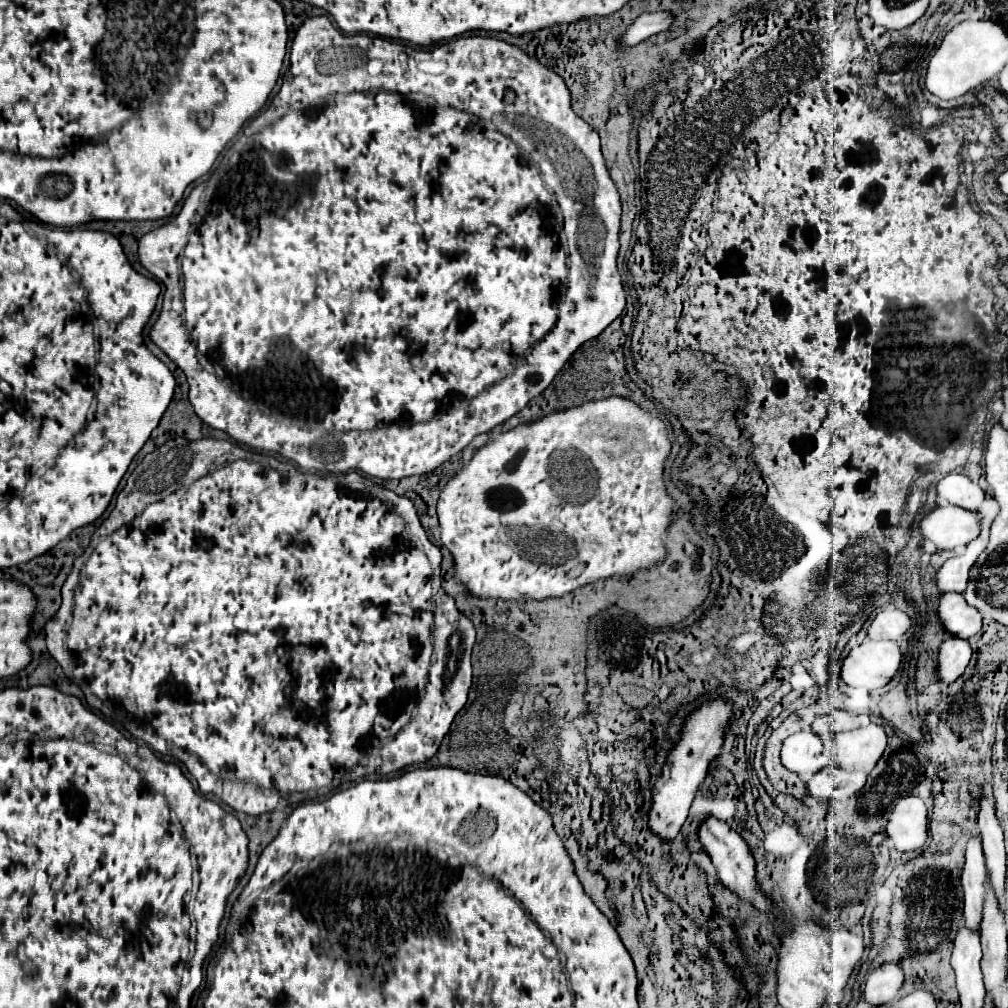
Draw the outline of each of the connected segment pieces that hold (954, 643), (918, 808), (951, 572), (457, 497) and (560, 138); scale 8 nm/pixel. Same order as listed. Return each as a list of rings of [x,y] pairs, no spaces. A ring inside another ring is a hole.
[[[949,635],[939,649],[939,677],[945,683],[953,683],[959,679],[969,665],[973,649],[967,639],[959,639]]]
[[[903,797],[897,801],[889,823],[887,835],[899,851],[915,851],[927,841],[927,807],[919,797]]]
[[[983,531],[983,535],[979,539],[975,539],[973,543],[969,543],[969,549],[963,555],[949,559],[937,571],[937,587],[939,587],[941,593],[947,593],[947,591],[963,593],[967,589],[969,569],[975,565],[977,557],[985,551],[987,543],[989,543],[989,533]]]
[[[611,395],[599,401],[585,401],[577,407],[565,407],[561,411],[551,411],[549,415],[533,423],[523,423],[505,433],[495,435],[489,443],[481,447],[481,453],[477,451],[477,455],[473,455],[473,459],[455,477],[447,481],[447,485],[441,489],[439,495],[437,517],[441,527],[441,541],[453,555],[453,577],[463,587],[467,587],[467,591],[477,599],[541,601],[549,597],[563,597],[579,587],[597,581],[605,581],[617,575],[633,575],[641,569],[661,565],[667,557],[665,533],[673,525],[673,507],[675,507],[675,499],[667,493],[663,481],[663,469],[669,453],[671,441],[667,437],[667,423],[663,423],[659,417],[653,417],[647,409],[639,407],[635,401],[619,395]]]
[[[321,15],[321,17],[307,19],[297,29],[297,35],[295,35],[293,47],[291,47],[290,63],[291,67],[286,65],[286,70],[284,70],[284,65],[281,67],[279,79],[275,83],[277,86],[274,87],[277,95],[272,98],[273,95],[270,93],[267,103],[255,115],[251,115],[247,119],[247,123],[239,129],[239,133],[223,147],[223,151],[225,149],[227,151],[225,151],[219,167],[211,173],[211,183],[207,179],[205,183],[201,183],[195,189],[191,189],[181,213],[173,221],[165,223],[165,225],[161,225],[161,227],[157,227],[157,229],[153,229],[153,231],[149,231],[149,233],[145,233],[141,237],[141,241],[139,241],[139,259],[141,259],[143,267],[147,271],[151,271],[155,275],[155,279],[159,279],[165,285],[163,309],[161,309],[159,319],[151,327],[149,335],[167,353],[167,357],[185,373],[187,383],[189,383],[189,401],[191,401],[195,413],[207,425],[211,425],[213,429],[225,431],[237,443],[243,443],[243,445],[253,447],[257,451],[275,452],[277,453],[277,463],[289,463],[301,473],[321,475],[323,471],[327,471],[327,473],[363,471],[363,473],[367,473],[371,477],[377,477],[377,479],[401,479],[401,477],[409,477],[409,475],[423,475],[423,473],[433,471],[441,463],[445,463],[449,457],[457,455],[463,447],[467,447],[471,443],[471,439],[475,435],[491,431],[495,425],[507,421],[517,411],[521,411],[533,397],[537,397],[539,393],[543,393],[549,387],[549,383],[563,369],[567,359],[585,341],[595,339],[611,321],[615,321],[621,315],[621,311],[625,309],[625,297],[627,295],[625,295],[625,289],[623,289],[623,283],[621,283],[621,275],[617,271],[619,227],[621,227],[619,191],[617,191],[617,187],[615,187],[615,183],[609,177],[609,171],[605,167],[597,131],[591,129],[589,123],[585,123],[581,117],[577,117],[575,111],[571,109],[571,93],[569,93],[565,81],[561,79],[561,75],[553,73],[549,67],[541,65],[537,59],[529,57],[521,49],[517,51],[515,45],[507,45],[501,39],[495,39],[495,37],[461,37],[461,39],[453,39],[453,41],[443,43],[443,45],[433,47],[433,49],[417,49],[417,47],[411,47],[411,45],[405,45],[405,43],[383,39],[383,37],[341,33],[341,31],[337,31],[333,27],[333,23],[329,21],[327,15]],[[421,51],[427,51],[427,59],[445,57],[445,61],[449,63],[449,69],[445,73],[441,73],[441,75],[429,75],[429,73],[421,71],[419,63],[427,61],[427,59],[421,59]],[[471,51],[485,53],[485,63],[481,67],[471,65],[471,61],[469,61]],[[369,59],[383,59],[385,61],[385,69],[383,69],[383,73],[379,77],[371,77],[367,73],[367,61]],[[559,167],[567,169],[569,175],[563,173]],[[175,269],[179,269],[181,273],[177,275]]]

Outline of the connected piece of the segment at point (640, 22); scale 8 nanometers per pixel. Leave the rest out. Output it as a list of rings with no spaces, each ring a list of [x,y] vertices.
[[[647,11],[647,13],[639,15],[633,25],[627,27],[621,41],[623,41],[623,45],[633,47],[633,45],[649,39],[651,35],[667,31],[671,27],[673,19],[675,17],[673,17],[671,11]]]

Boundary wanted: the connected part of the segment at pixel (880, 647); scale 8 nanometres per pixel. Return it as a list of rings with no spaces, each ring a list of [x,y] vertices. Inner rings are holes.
[[[866,634],[863,643],[845,657],[841,677],[849,687],[879,689],[899,671],[901,657],[903,653],[895,639],[869,639]]]

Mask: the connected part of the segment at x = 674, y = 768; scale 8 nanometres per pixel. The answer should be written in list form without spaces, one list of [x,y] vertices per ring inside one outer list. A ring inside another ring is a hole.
[[[723,699],[709,701],[701,705],[697,713],[689,715],[681,733],[681,741],[669,753],[661,779],[653,787],[653,807],[649,811],[649,827],[659,837],[673,841],[675,835],[681,831],[681,825],[685,823],[689,807],[693,803],[693,797],[707,775],[707,767],[711,759],[715,759],[721,753],[723,737],[725,737],[725,731],[729,729],[729,717],[731,717],[731,709],[729,709],[729,703]]]

